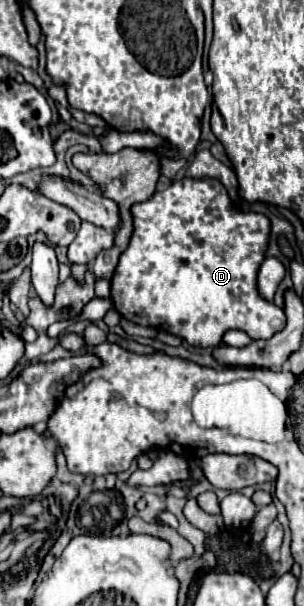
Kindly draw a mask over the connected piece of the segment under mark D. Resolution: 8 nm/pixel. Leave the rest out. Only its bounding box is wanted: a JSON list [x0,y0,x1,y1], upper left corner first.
[110,178,286,348]

